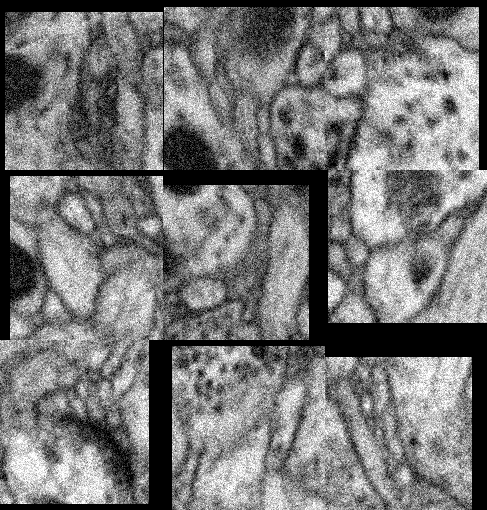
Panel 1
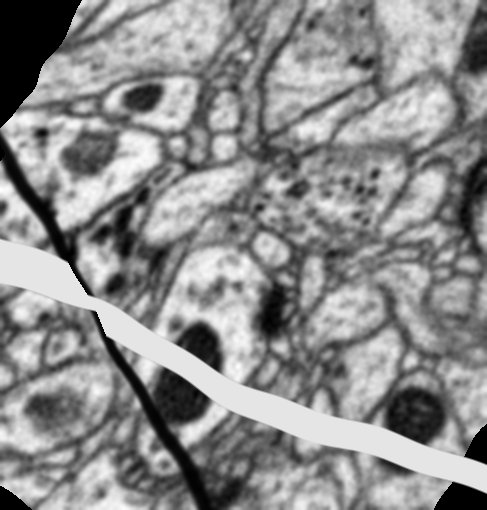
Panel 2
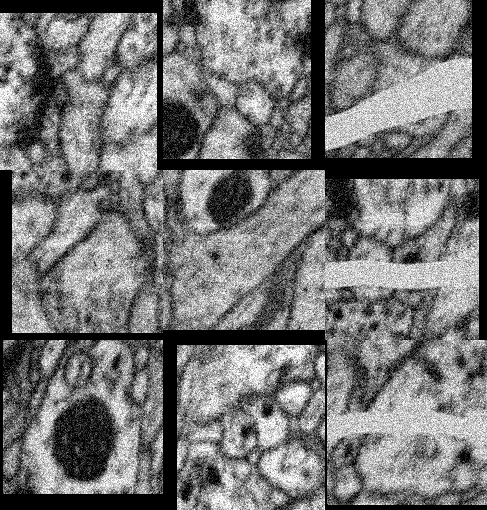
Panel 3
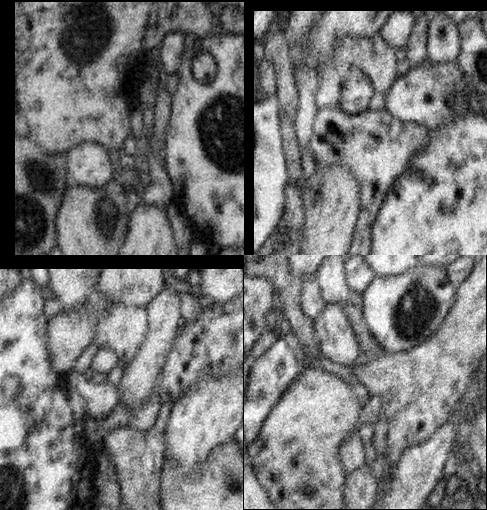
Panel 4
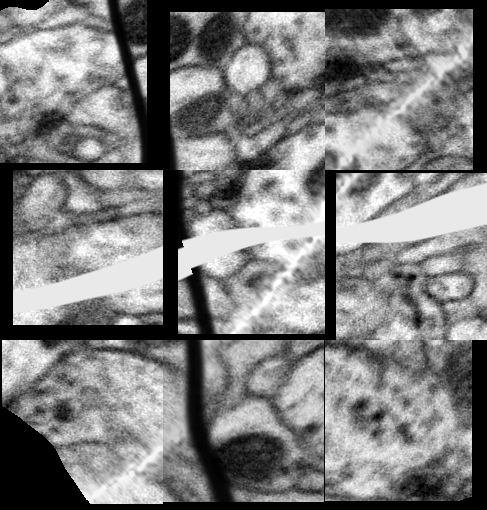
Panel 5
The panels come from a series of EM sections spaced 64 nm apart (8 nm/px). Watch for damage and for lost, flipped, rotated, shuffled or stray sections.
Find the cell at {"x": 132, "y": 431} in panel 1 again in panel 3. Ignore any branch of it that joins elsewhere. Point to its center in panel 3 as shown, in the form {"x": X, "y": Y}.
{"x": 99, "y": 47}

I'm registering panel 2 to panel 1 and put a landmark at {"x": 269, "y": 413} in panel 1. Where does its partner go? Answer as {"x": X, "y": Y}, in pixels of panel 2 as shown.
{"x": 345, "y": 133}

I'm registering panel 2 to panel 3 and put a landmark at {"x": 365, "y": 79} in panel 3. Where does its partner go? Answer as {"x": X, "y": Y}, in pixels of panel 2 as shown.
{"x": 426, "y": 288}

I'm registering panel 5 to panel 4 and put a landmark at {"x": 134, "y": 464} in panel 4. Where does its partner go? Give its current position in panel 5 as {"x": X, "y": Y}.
{"x": 31, "y": 211}

